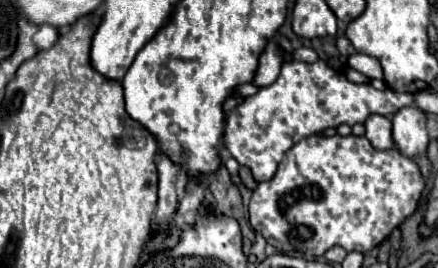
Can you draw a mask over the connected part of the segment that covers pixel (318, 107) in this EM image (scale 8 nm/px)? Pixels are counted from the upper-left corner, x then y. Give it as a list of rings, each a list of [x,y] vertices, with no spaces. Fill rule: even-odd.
[[[289,61],[281,67],[281,73],[277,77],[277,81],[273,85],[261,87],[257,95],[247,97],[237,109],[231,111],[231,115],[227,117],[225,123],[225,135],[223,135],[223,143],[225,149],[231,153],[231,157],[237,159],[239,165],[245,165],[251,169],[255,181],[267,181],[275,175],[279,161],[283,159],[285,151],[291,149],[297,141],[321,133],[327,127],[339,127],[341,123],[347,125],[355,125],[355,123],[363,123],[371,113],[379,113],[379,115],[393,115],[397,113],[401,107],[413,105],[413,95],[411,93],[397,93],[393,89],[385,89],[385,91],[377,91],[371,83],[365,85],[355,85],[351,83],[343,73],[331,69],[325,61],[315,61],[315,63],[305,63],[305,61]]]

